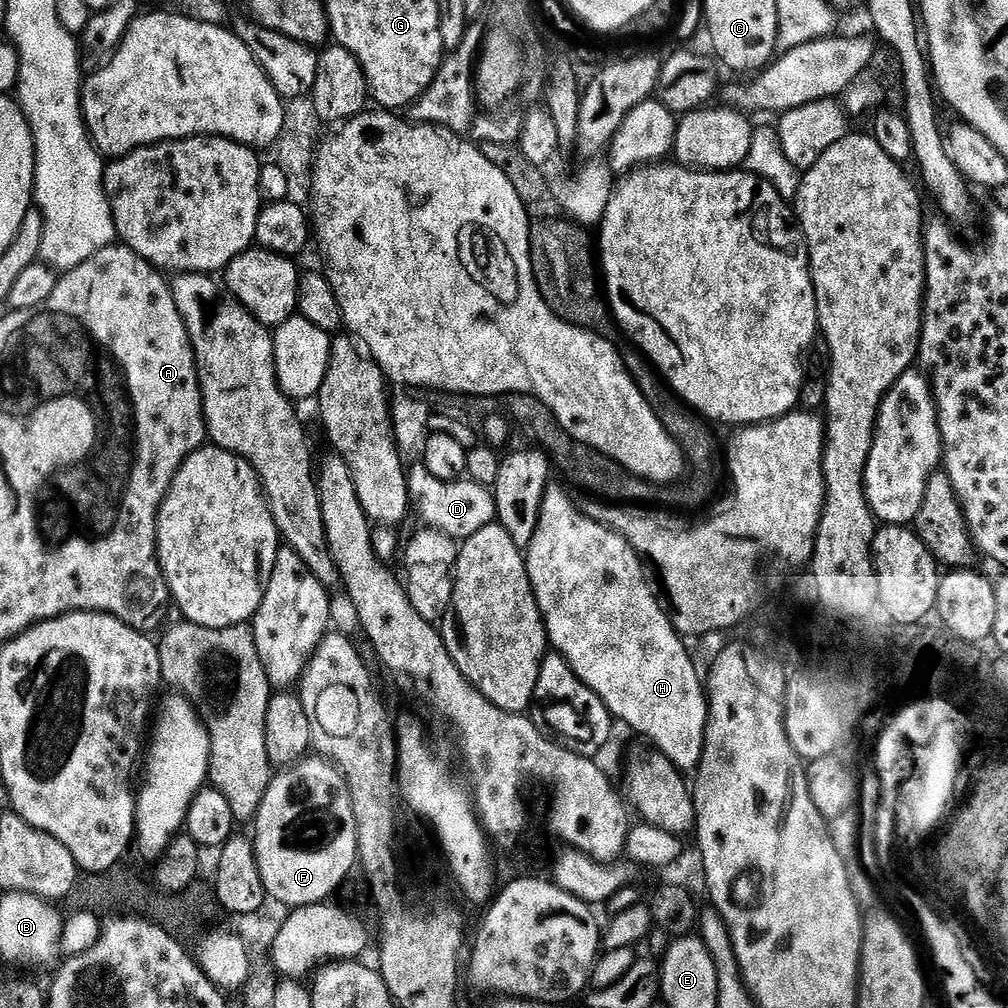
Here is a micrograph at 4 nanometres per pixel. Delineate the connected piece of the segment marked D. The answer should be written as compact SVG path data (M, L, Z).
M433 476L421 477L419 483L410 484L410 500L420 511L423 522L429 529L436 529L452 540L463 542L478 534L482 526L496 520L496 498L487 487L476 484L469 478L454 483L436 480Z

